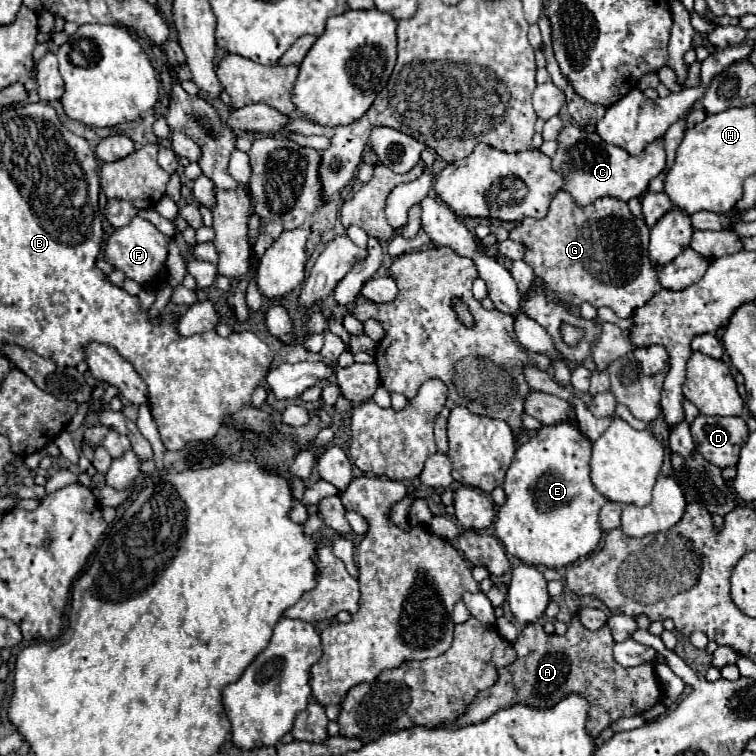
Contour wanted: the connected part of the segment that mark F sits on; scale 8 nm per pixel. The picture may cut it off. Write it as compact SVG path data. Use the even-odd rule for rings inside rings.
M134 217L126 227L114 229L108 235L106 245L104 245L104 259L110 265L114 265L114 269L120 269L126 275L126 279L136 281L142 287L156 285L162 281L160 273L164 271L166 255L168 255L166 235L162 235L150 221L146 221L142 217Z

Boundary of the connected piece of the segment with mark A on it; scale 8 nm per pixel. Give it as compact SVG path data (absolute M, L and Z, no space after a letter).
M576 615L572 617L572 623L564 635L550 635L540 623L530 623L514 641L518 659L512 665L498 669L498 681L490 689L478 693L470 709L466 709L466 713L454 725L484 721L490 717L490 713L496 713L498 709L518 701L526 701L528 705L554 705L566 697L566 693L574 691L582 693L590 701L592 707L588 729L592 737L598 737L608 727L608 723L614 723L620 717L650 711L662 701L662 689L654 667L650 663L630 669L622 667L614 661L612 649L614 641L606 625L598 631L588 631L580 625Z

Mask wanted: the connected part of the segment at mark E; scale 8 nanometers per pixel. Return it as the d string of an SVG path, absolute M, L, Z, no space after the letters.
M576 421L544 425L538 431L534 431L524 445L516 449L502 485L506 491L506 503L498 507L498 517L494 525L498 539L504 543L510 555L518 557L528 565L546 565L552 569L560 569L578 561L580 557L590 555L598 547L602 539L600 509L606 503L606 499L594 489L588 477L590 451L592 451L592 443L580 431Z

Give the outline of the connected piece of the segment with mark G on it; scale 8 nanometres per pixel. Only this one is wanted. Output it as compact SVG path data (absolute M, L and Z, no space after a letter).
M558 191L550 203L548 215L542 219L526 217L510 231L510 239L526 245L524 261L534 269L534 275L570 305L582 305L588 301L596 309L610 307L620 319L626 319L634 309L642 307L662 289L656 265L648 255L648 225L636 223L636 217L630 213L626 201L616 197L600 197L592 205L580 207L568 191Z

